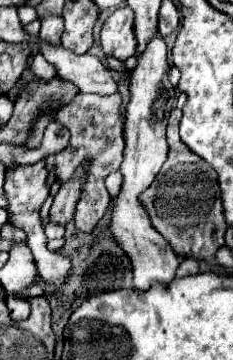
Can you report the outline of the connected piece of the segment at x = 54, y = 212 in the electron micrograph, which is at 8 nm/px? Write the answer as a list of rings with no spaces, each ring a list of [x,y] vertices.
[[[84,167],[76,171],[76,175],[66,181],[60,191],[54,197],[54,203],[50,207],[50,219],[52,223],[68,223],[74,215],[74,209],[78,205],[80,193],[82,193],[82,185],[84,185]]]

